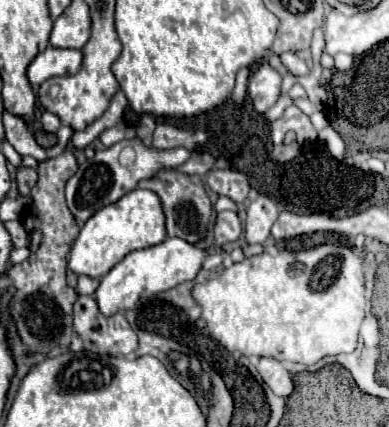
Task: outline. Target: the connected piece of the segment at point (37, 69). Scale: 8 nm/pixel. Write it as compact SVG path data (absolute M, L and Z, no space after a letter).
M47 46L45 52L37 54L33 62L27 68L27 78L31 86L43 84L47 78L53 76L71 76L79 72L79 64L83 64L83 52L81 50L65 50Z

